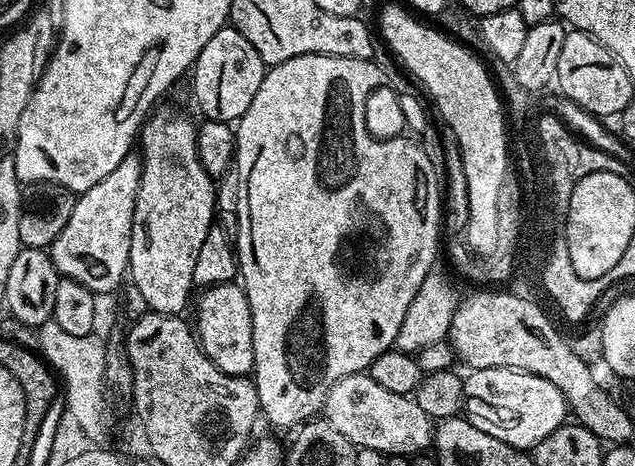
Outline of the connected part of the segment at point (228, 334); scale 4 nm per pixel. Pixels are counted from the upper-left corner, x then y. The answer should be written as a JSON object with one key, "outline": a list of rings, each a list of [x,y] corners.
{"outline":[[[238,281],[222,282],[216,286],[206,287],[202,291],[203,294],[199,298],[199,311],[195,316],[199,320],[197,322],[197,337],[199,344],[207,354],[209,360],[213,360],[213,364],[217,364],[217,368],[221,368],[221,372],[232,374],[233,376],[247,376],[254,371],[253,364],[253,316],[249,308],[249,300],[244,292],[242,285]]]}

